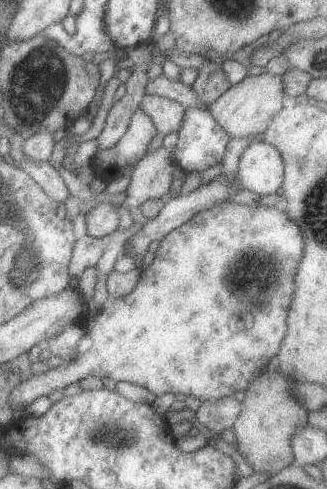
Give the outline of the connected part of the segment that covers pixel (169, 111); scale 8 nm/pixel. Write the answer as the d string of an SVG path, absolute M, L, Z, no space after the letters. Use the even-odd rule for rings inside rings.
M150 94L144 99L141 108L150 114L164 135L181 132L189 109L184 103Z

